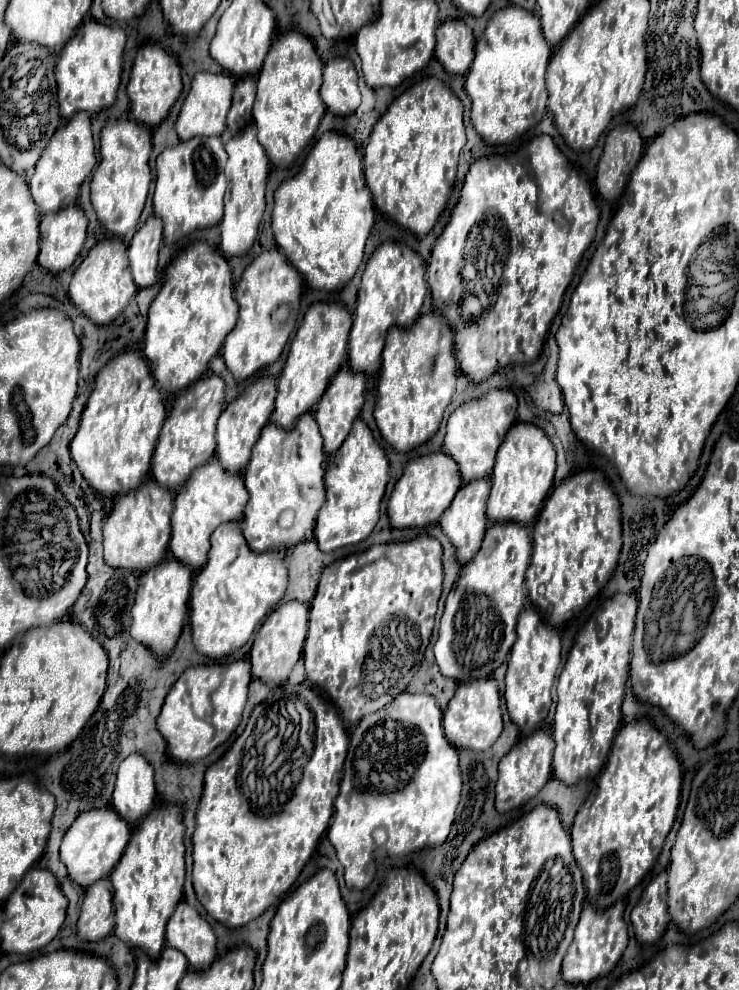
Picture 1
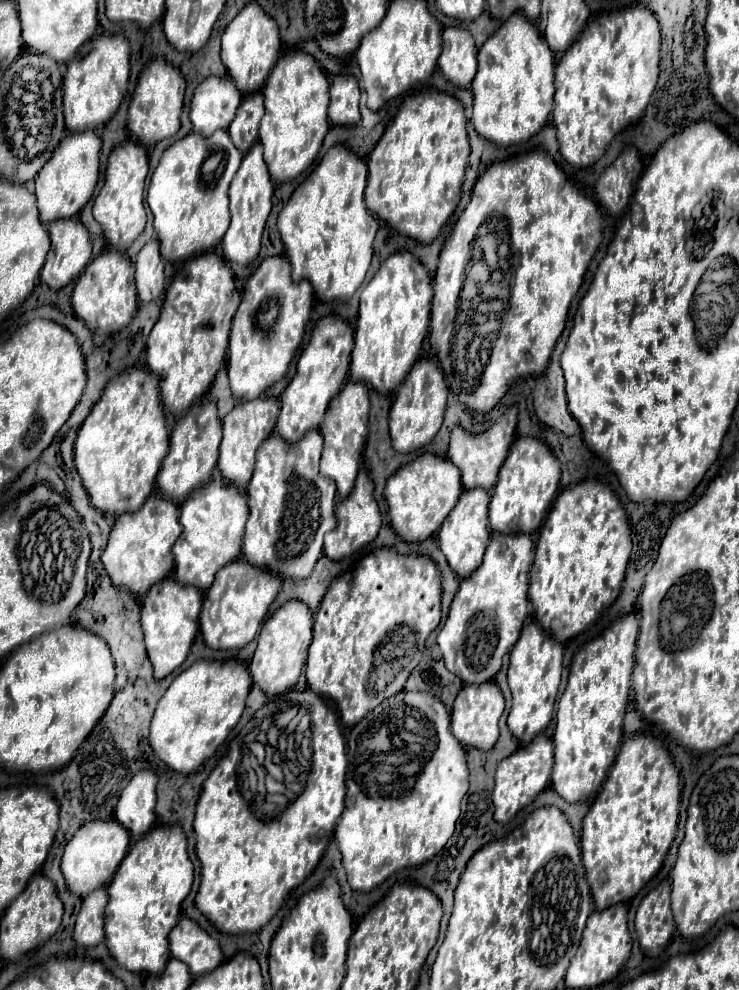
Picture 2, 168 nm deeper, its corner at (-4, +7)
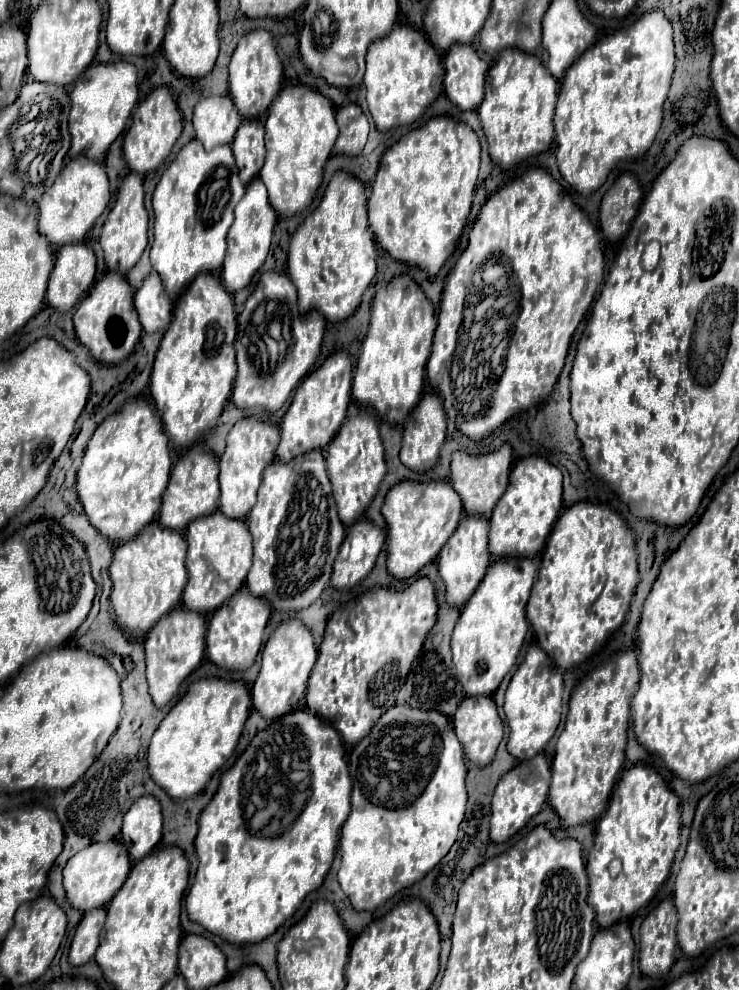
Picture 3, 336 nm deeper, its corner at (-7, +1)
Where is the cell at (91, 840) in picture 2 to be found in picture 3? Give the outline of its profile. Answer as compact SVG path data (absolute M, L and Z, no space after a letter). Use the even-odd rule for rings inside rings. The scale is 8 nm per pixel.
M95 842L87 848L83 848L79 854L75 854L65 870L63 870L63 888L67 894L67 900L71 906L75 906L81 912L95 910L99 906L107 906L111 898L119 892L123 882L127 880L131 872L131 860L121 842Z

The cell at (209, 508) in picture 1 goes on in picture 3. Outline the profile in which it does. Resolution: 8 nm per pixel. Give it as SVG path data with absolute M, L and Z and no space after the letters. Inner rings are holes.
M215 512L207 518L197 518L187 526L187 570L189 582L183 592L183 606L191 612L213 614L217 606L227 602L243 584L253 562L253 544L247 522L223 518Z

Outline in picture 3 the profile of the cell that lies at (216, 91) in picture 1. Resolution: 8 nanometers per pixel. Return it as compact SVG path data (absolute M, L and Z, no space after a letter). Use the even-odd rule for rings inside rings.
M209 96L197 102L193 126L197 140L211 150L217 144L231 144L241 120L229 96Z

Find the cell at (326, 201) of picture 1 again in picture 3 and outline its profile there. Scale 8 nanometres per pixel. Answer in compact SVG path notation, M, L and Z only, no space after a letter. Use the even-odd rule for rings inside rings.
M337 172L329 182L321 204L305 218L299 230L293 234L289 244L289 260L287 274L297 288L299 294L299 312L309 314L311 310L319 310L329 322L343 322L355 314L363 292L371 284L377 272L377 246L373 232L367 224L367 194L365 186L345 172Z

